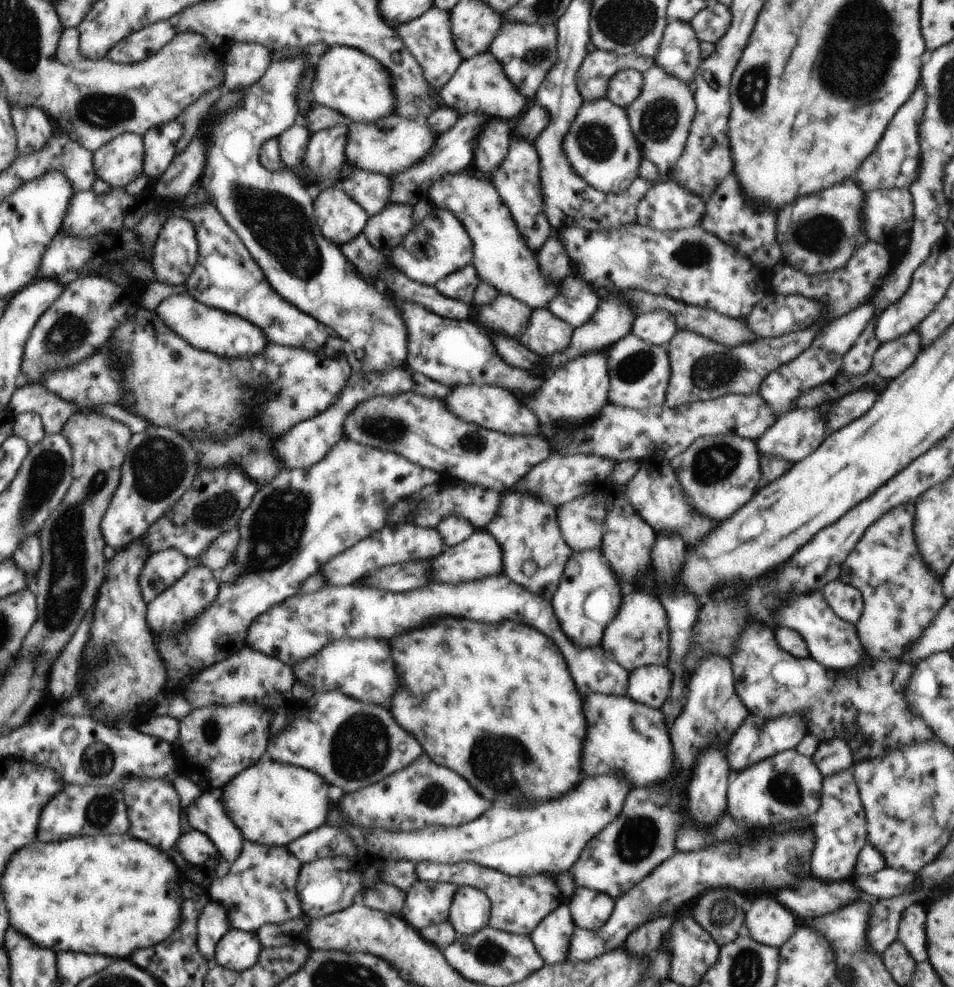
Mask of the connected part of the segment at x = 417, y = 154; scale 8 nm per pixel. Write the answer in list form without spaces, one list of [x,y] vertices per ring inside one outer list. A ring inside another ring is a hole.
[[[392,114],[371,123],[351,123],[346,141],[347,163],[356,169],[391,177],[422,160],[434,144],[433,132],[422,119],[407,119]]]

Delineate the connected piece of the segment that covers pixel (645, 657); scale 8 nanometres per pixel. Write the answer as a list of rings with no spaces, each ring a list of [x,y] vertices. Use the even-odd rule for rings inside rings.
[[[630,590],[622,598],[622,606],[606,628],[602,638],[602,650],[612,657],[620,666],[630,673],[640,667],[648,665],[669,666],[671,636],[669,635],[668,616],[658,598],[648,596],[646,592]]]

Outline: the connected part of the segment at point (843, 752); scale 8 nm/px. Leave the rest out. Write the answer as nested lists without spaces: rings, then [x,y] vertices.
[[[844,740],[820,742],[816,754],[812,757],[824,778],[850,768],[854,762],[852,752],[848,750],[848,744]]]

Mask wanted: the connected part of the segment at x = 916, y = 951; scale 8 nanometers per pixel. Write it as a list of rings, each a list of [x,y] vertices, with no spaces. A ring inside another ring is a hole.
[[[920,904],[910,906],[900,919],[898,940],[906,946],[916,963],[928,958],[925,937],[926,912]]]

